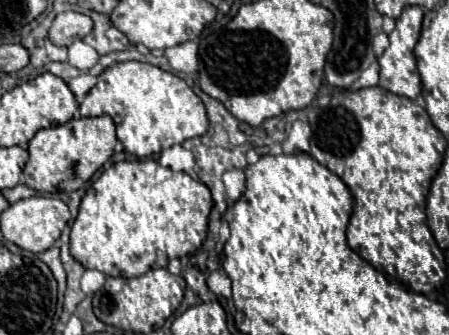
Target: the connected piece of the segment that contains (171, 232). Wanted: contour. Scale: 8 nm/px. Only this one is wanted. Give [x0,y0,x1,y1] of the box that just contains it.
[70,160,214,278]

